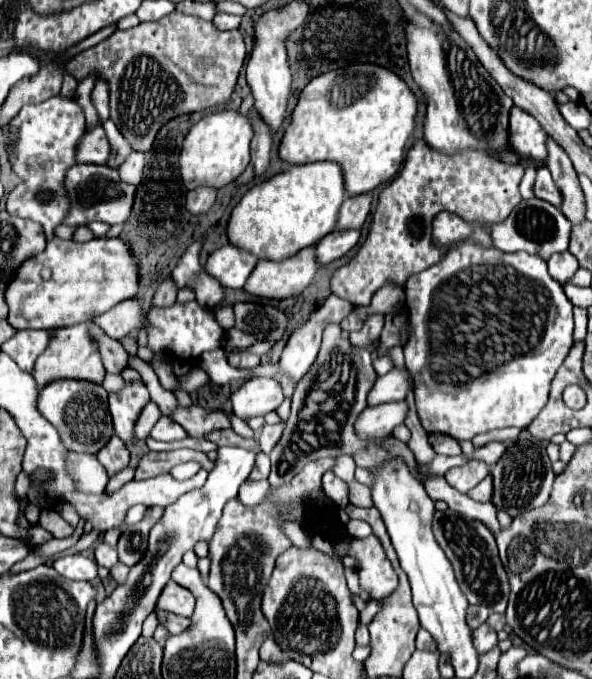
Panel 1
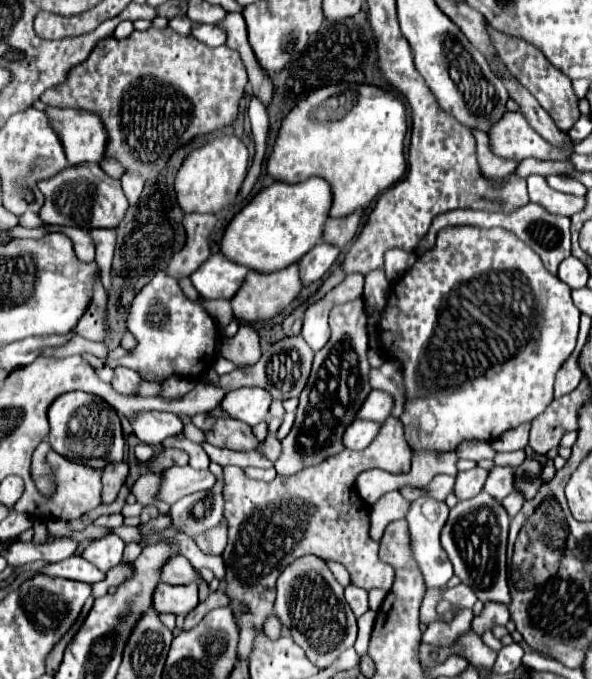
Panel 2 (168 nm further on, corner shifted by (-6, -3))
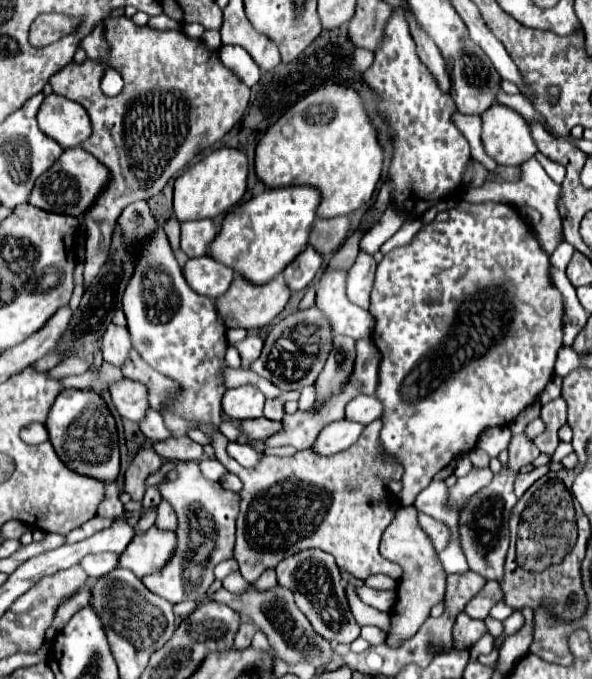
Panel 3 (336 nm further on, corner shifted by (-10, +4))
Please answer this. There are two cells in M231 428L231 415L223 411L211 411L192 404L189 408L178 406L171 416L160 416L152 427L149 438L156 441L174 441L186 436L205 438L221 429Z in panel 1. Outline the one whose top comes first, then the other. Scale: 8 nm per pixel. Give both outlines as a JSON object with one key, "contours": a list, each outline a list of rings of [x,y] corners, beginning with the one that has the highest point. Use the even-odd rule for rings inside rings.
{"contours":[[[[192,404],[189,408],[178,406],[171,414],[172,422],[182,426],[188,436],[205,438],[221,429],[231,428],[231,415],[223,411],[211,411]]],[[[160,416],[160,420],[152,427],[152,431],[149,433],[149,438],[155,439],[156,441],[174,441],[184,439],[188,436],[186,430],[182,426],[177,425],[176,422],[172,422],[171,416]]]]}

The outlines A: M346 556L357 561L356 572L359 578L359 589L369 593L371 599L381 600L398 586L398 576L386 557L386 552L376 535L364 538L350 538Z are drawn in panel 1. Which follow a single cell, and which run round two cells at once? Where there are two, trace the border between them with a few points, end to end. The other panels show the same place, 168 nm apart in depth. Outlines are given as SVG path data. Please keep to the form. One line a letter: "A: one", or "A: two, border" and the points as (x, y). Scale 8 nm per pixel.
A: one

